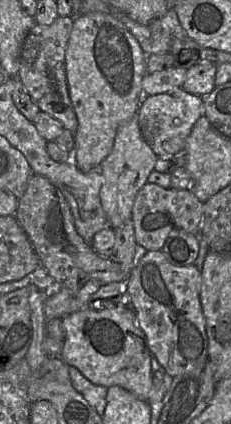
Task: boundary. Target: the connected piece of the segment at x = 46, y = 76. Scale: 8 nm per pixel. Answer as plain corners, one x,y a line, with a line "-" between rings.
58,16
51,25
35,22
21,47
18,77
40,111
50,114
61,121
66,130
75,133
78,120
69,96
65,63
73,23
73,16

